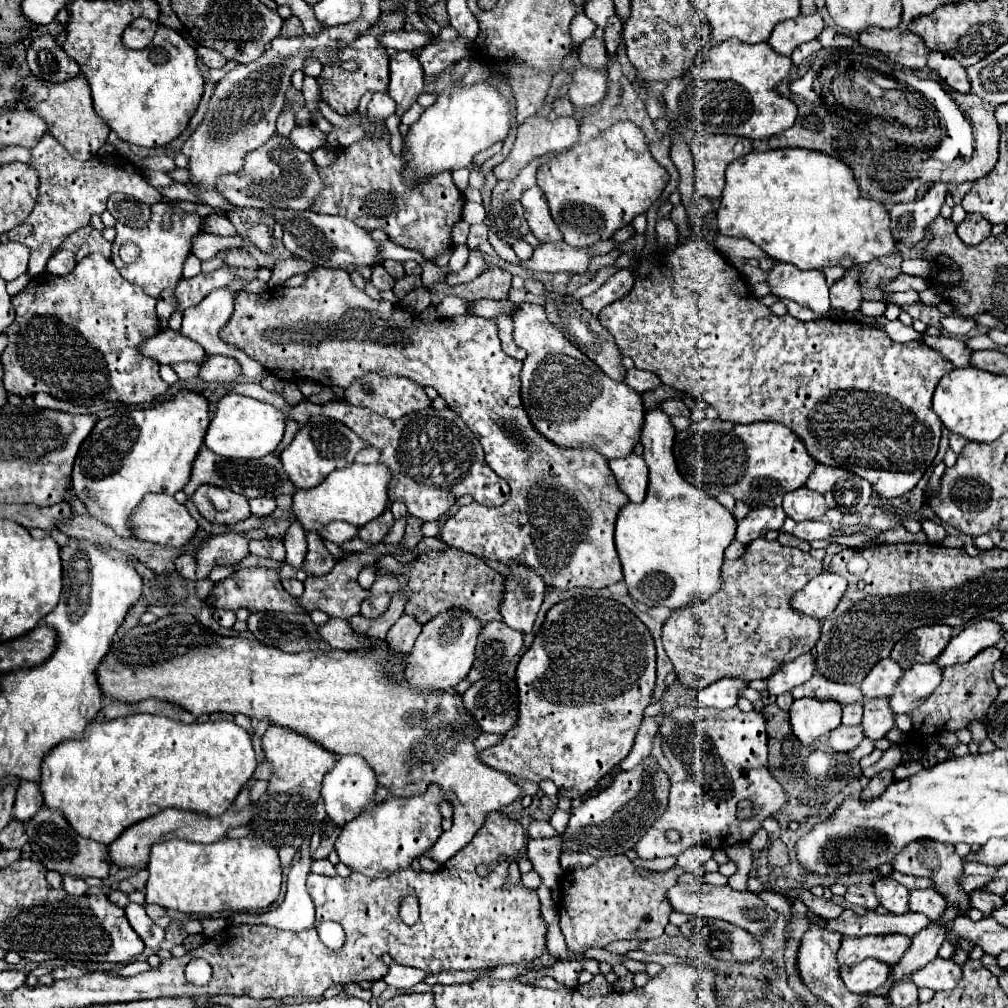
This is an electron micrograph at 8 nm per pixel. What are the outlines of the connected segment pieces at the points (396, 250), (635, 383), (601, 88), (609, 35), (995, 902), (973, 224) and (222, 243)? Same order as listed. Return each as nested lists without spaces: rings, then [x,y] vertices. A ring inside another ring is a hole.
[[[392,240],[376,242],[376,246],[378,246],[378,252],[380,252],[382,258],[392,258],[392,260],[400,260],[400,262],[406,262],[406,260],[410,260],[410,258],[416,260],[416,262],[424,260],[418,252],[412,252],[412,250],[408,250],[408,248],[400,248],[400,244],[396,244],[396,242],[392,242]]]
[[[632,368],[632,370],[626,372],[626,384],[628,384],[632,390],[644,394],[644,392],[648,392],[648,390],[652,390],[652,388],[662,386],[662,380],[660,380],[658,376],[654,376],[652,372]]]
[[[580,66],[572,74],[568,98],[574,106],[594,106],[606,96],[606,72]]]
[[[614,14],[614,16],[608,20],[608,24],[604,30],[606,30],[606,38],[604,38],[604,42],[606,42],[608,54],[610,54],[610,56],[616,56],[618,44],[622,42],[622,20]]]
[[[980,888],[970,894],[970,902],[972,902],[972,908],[978,908],[984,916],[990,916],[990,912],[994,912],[996,908],[1000,908],[1004,904],[1004,900],[1000,900],[1000,896],[980,890]]]
[[[968,214],[966,220],[956,230],[958,230],[960,240],[964,240],[964,244],[974,246],[990,236],[990,228],[992,228],[992,224],[988,220],[984,220],[980,214]]]
[[[198,232],[192,238],[192,252],[200,260],[210,260],[220,250],[226,250],[226,248],[232,248],[232,246],[238,248],[240,238],[236,238],[236,236],[214,236],[214,234],[206,234],[206,232]]]

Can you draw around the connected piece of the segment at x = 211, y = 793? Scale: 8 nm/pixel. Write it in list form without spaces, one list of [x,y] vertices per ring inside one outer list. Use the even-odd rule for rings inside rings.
[[[132,714],[126,718],[90,722],[80,740],[68,740],[50,750],[42,764],[40,792],[44,804],[52,810],[60,810],[72,828],[100,844],[114,842],[132,824],[150,818],[166,808],[178,808],[198,812],[206,816],[224,814],[236,800],[242,786],[252,778],[256,770],[256,754],[248,732],[234,722],[204,722],[182,724],[166,716]]]

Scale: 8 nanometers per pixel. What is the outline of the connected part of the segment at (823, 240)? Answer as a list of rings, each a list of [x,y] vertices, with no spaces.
[[[764,150],[750,152],[726,168],[726,184],[716,210],[716,228],[722,236],[746,238],[760,246],[770,258],[794,264],[802,270],[822,270],[828,266],[852,268],[880,256],[896,254],[898,248],[888,230],[890,214],[884,204],[862,198],[852,170],[832,156],[804,150]]]

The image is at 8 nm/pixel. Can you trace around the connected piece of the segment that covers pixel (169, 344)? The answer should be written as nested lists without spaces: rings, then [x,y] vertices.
[[[166,328],[156,336],[144,340],[140,344],[140,354],[156,360],[158,364],[174,364],[174,362],[202,362],[206,352],[194,340],[180,336],[178,332]]]

